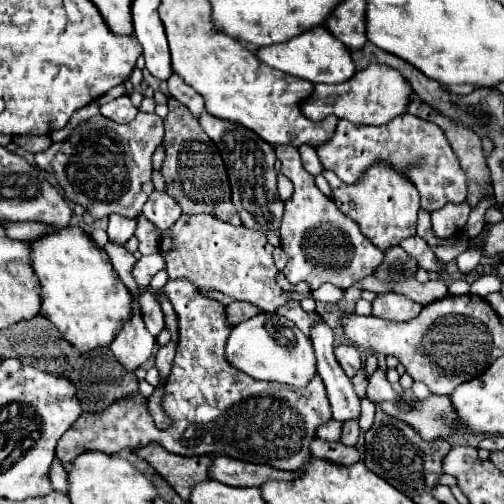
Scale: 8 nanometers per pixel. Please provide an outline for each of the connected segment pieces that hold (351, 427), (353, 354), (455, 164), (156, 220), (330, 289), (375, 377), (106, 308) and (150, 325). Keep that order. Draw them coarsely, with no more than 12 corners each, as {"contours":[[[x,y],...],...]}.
{"contours":[[[356,420],[346,422],[342,440],[346,446],[356,446],[360,434]],[[336,346],[338,364],[350,378],[362,368],[356,346]],[[412,114],[384,126],[340,120],[316,148],[324,170],[358,182],[384,162],[434,212],[468,196],[442,130]],[[154,190],[142,214],[168,230],[182,214],[178,202]],[[322,284],[312,292],[318,302],[338,302],[344,290],[332,284]],[[380,368],[368,378],[368,398],[374,402],[396,400]],[[82,228],[32,244],[42,310],[78,352],[132,296]],[[150,292],[140,296],[142,320],[156,338],[164,328],[162,308]]]}

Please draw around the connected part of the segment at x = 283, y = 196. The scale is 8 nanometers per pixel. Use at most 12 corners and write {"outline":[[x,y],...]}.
{"outline":[[277,175],[278,198],[286,202],[292,196],[292,182]]}

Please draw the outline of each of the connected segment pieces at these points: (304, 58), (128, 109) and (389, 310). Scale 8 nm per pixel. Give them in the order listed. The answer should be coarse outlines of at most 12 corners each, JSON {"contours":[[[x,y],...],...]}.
{"contours":[[[324,26],[256,56],[312,84],[354,76],[348,48]],[[128,96],[100,106],[100,114],[118,122],[134,120],[138,108]],[[382,294],[372,302],[376,316],[408,322],[422,310],[402,294]]]}

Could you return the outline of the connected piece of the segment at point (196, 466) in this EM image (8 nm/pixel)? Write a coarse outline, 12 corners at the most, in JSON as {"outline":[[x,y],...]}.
{"outline":[[156,442],[136,456],[154,466],[184,498],[204,482],[210,456],[184,458]]}

